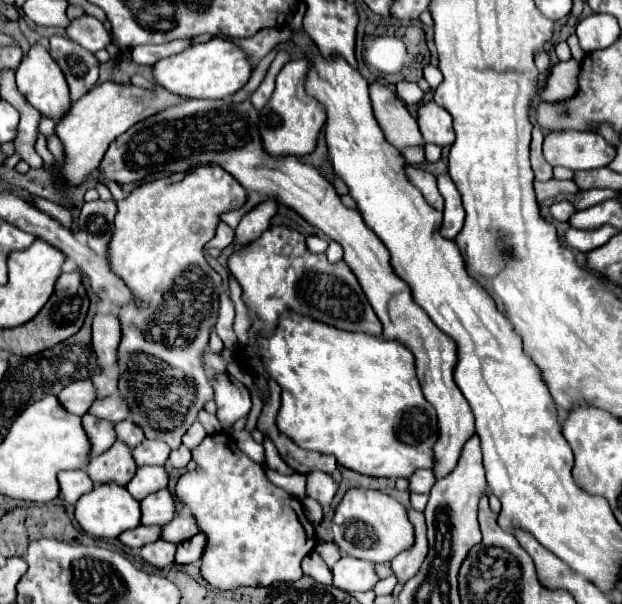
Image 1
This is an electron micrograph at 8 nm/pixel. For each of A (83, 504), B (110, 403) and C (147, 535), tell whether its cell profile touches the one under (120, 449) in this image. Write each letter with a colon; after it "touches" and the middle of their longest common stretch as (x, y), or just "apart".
A: touches (110, 481)
B: apart
C: apart

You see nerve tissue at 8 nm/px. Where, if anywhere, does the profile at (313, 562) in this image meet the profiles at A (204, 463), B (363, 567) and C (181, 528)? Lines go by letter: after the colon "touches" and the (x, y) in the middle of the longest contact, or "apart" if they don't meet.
A: touches (301, 561)
B: touches (333, 577)
C: apart

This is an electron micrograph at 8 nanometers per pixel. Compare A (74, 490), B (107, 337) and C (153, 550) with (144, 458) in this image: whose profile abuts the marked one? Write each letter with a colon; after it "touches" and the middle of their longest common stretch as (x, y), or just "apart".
A: apart
B: apart
C: apart

